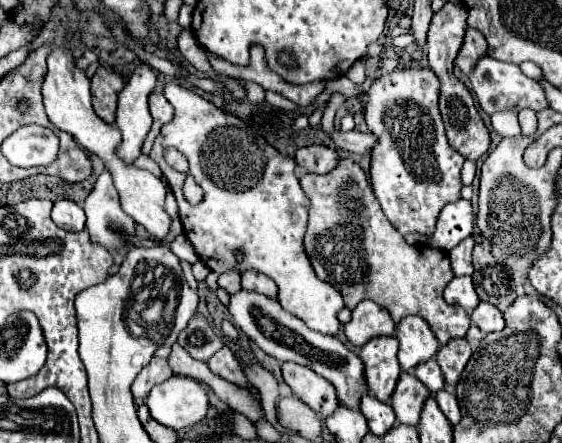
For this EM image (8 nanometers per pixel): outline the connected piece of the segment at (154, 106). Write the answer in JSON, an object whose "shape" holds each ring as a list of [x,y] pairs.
{"shape":[[[160,92],[150,94],[148,104],[150,104],[150,114],[152,114],[152,118],[154,118],[154,124],[152,124],[152,130],[150,130],[148,136],[146,136],[144,146],[142,146],[142,154],[145,155],[149,155],[151,152],[154,140],[156,140],[156,136],[160,134],[160,128],[162,128],[166,122],[170,122],[170,120],[172,120],[172,114],[174,114],[170,102],[168,102]]]}

